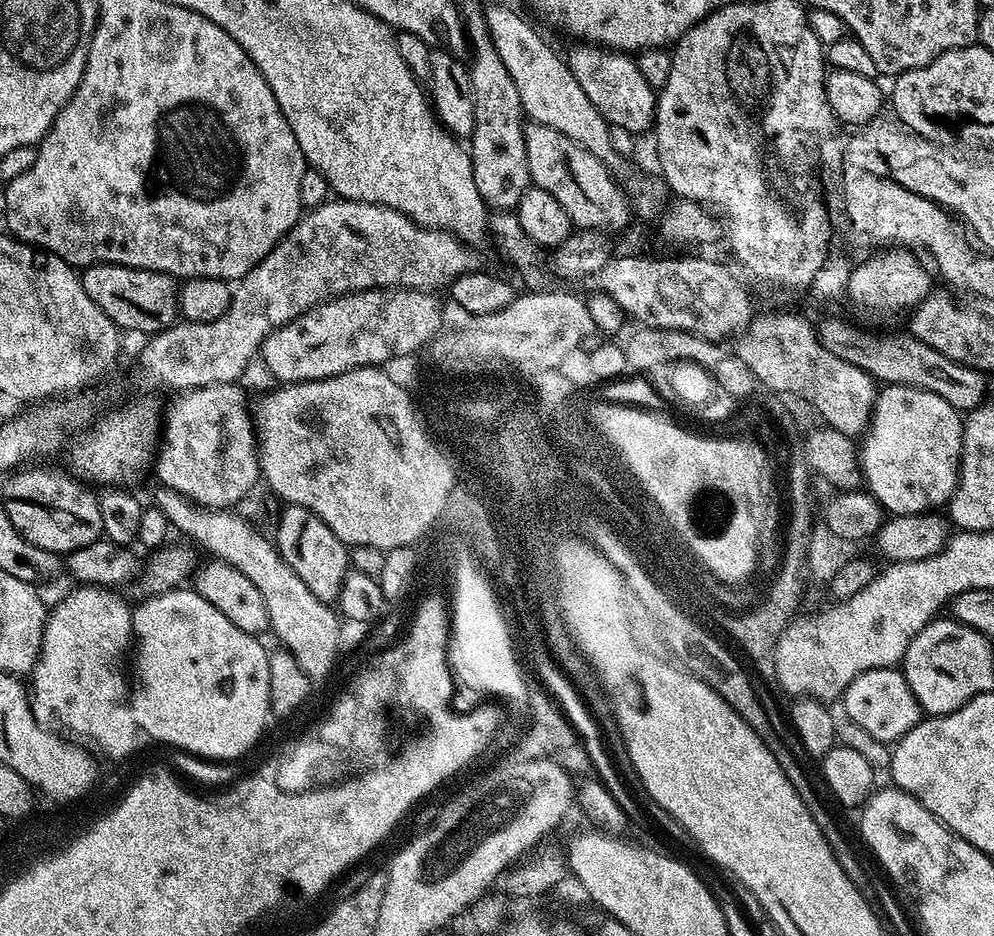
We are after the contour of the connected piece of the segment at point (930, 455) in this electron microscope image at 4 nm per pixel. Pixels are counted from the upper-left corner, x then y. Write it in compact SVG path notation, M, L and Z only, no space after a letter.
M890 384L881 387L876 398L876 404L872 407L871 421L862 436L864 445L861 443L858 448L863 487L881 504L885 513L892 516L909 516L910 514L918 514L919 512L943 509L948 501L951 500L956 489L956 483L960 480L960 455L962 454L963 437L964 420L962 419L962 413L954 406L950 406L950 402L946 402L946 398L938 398L938 394L928 392L924 388L911 388L905 384Z

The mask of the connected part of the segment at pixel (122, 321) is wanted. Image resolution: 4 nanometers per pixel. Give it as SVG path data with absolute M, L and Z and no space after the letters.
M94 264L83 269L80 281L86 294L90 294L96 305L125 333L155 334L177 323L180 297L175 276L117 264Z

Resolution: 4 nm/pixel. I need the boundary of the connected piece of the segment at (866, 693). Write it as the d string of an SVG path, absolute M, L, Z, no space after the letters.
M899 667L875 668L866 670L846 686L842 697L842 705L847 723L857 724L872 734L874 739L881 740L884 744L891 745L901 740L914 725L920 723L922 713L918 698L910 690L903 671Z

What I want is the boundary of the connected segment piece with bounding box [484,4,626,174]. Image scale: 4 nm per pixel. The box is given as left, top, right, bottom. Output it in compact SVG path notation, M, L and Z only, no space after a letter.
M504 4L487 5L484 8L486 26L490 30L490 38L494 42L494 50L498 50L498 58L514 78L514 86L518 86L518 98L522 98L525 117L529 121L550 126L558 130L558 134L566 134L578 146L590 150L594 158L598 158L613 173L620 174L626 164L625 157L619 156L610 146L610 125L602 118L600 111L586 98L582 86L578 86L578 78L568 68L567 59L560 56L532 29L532 24L524 16L519 16L512 8Z

